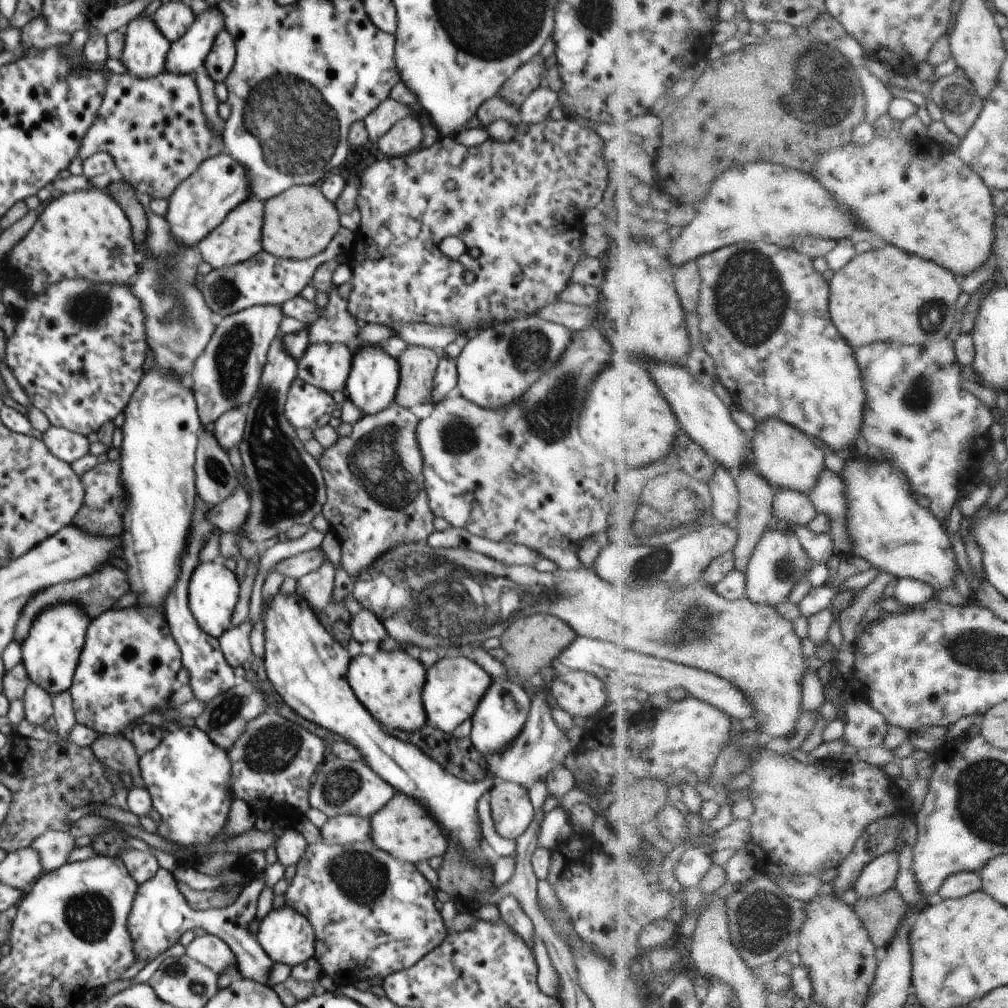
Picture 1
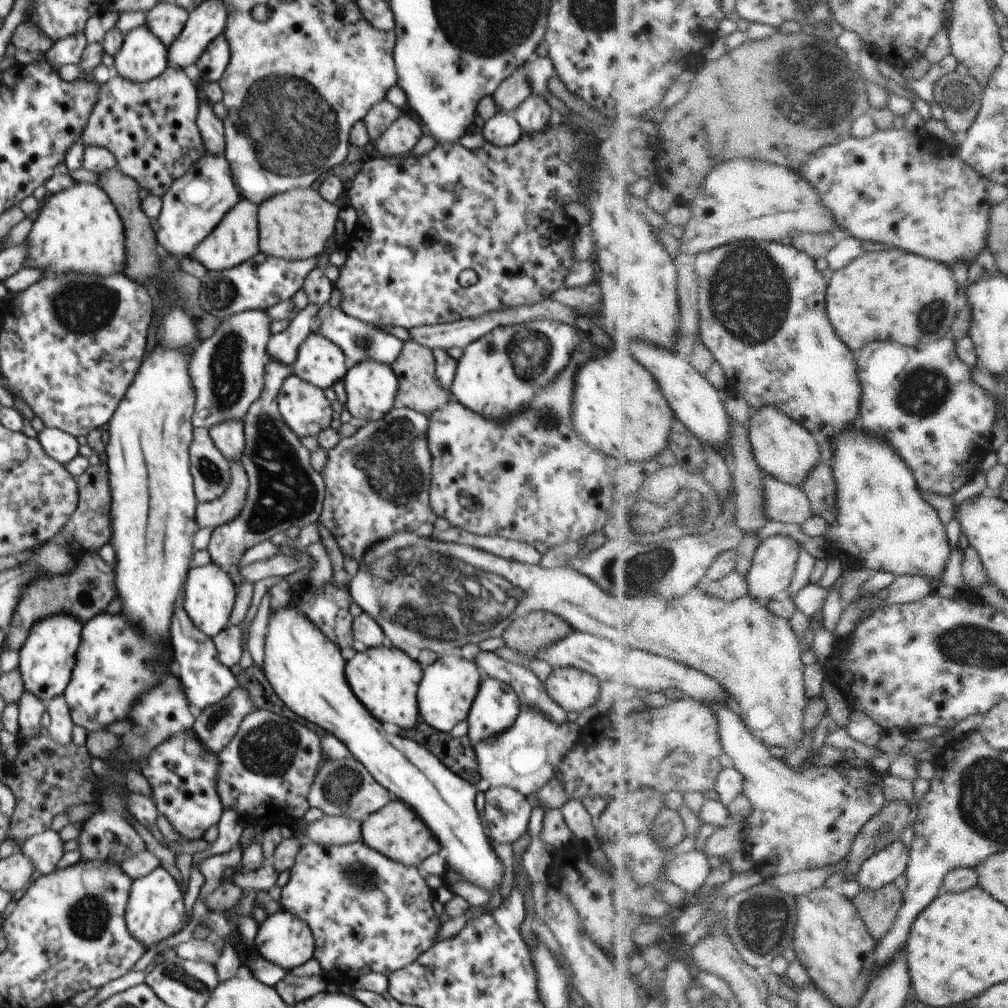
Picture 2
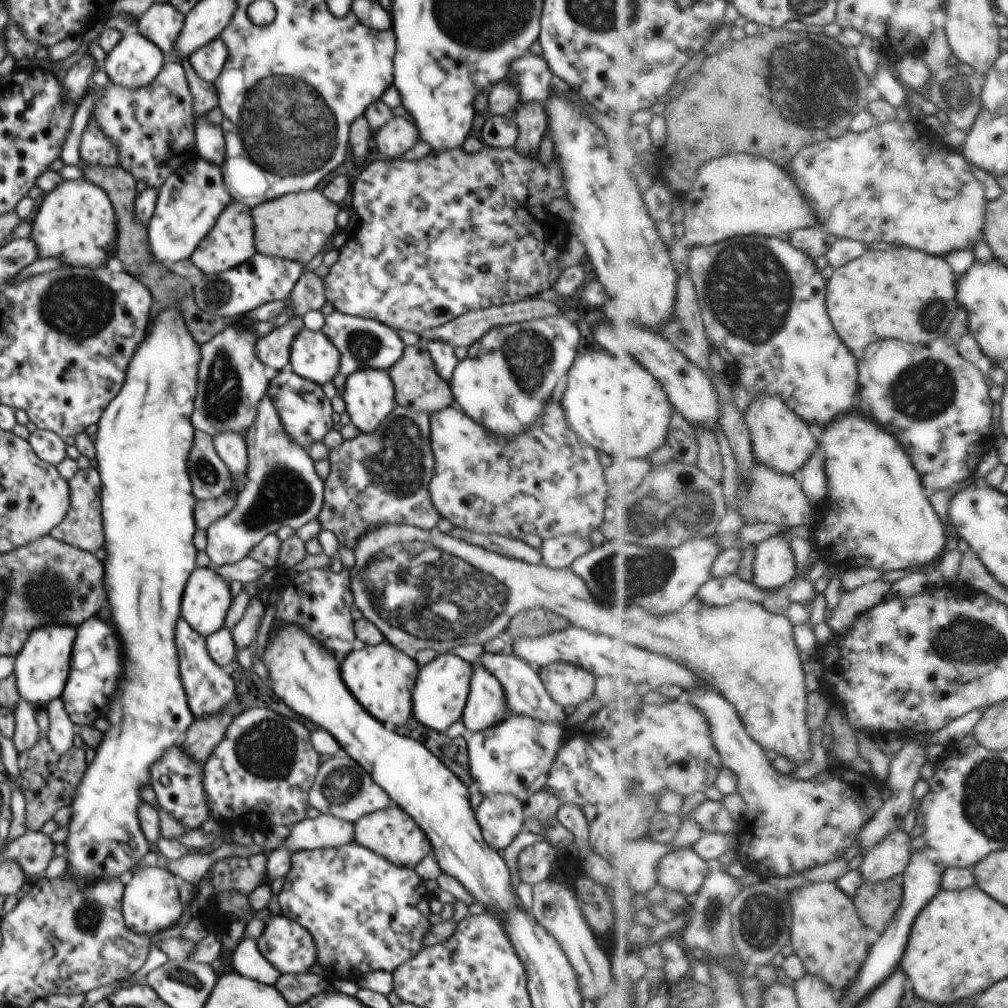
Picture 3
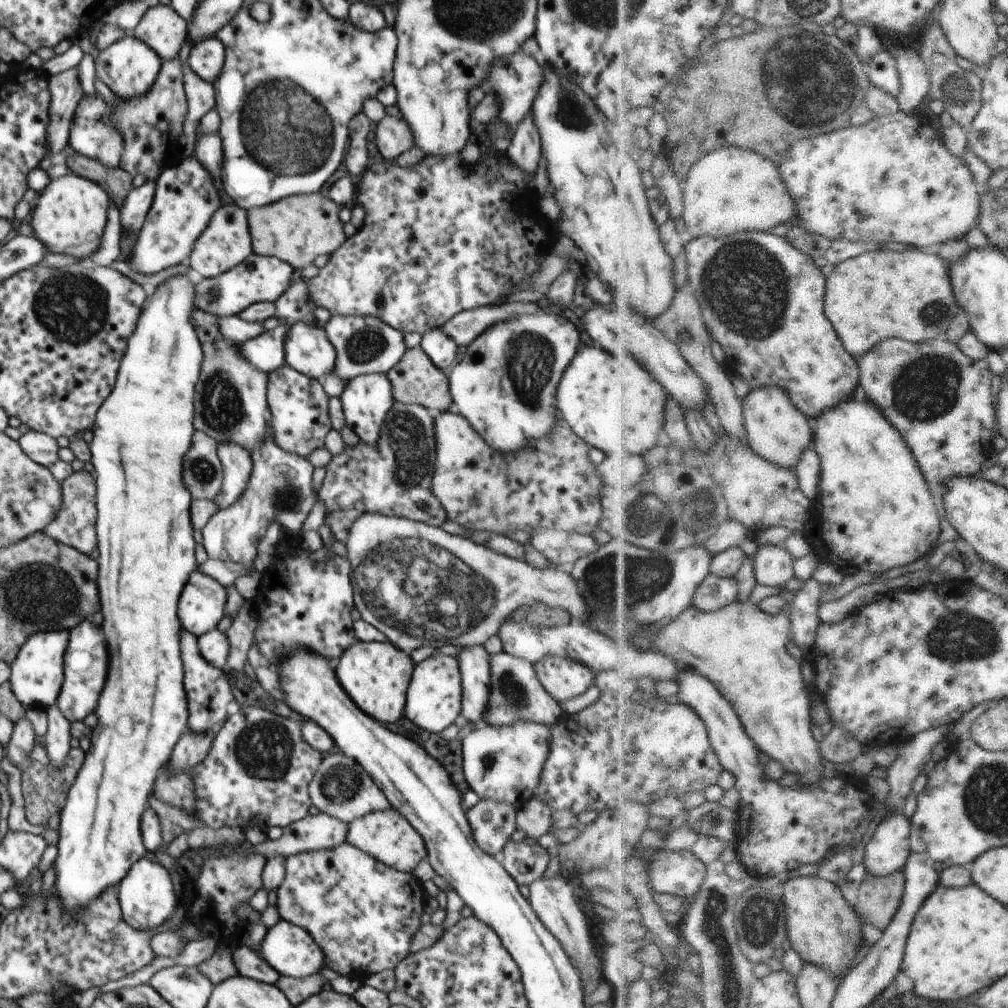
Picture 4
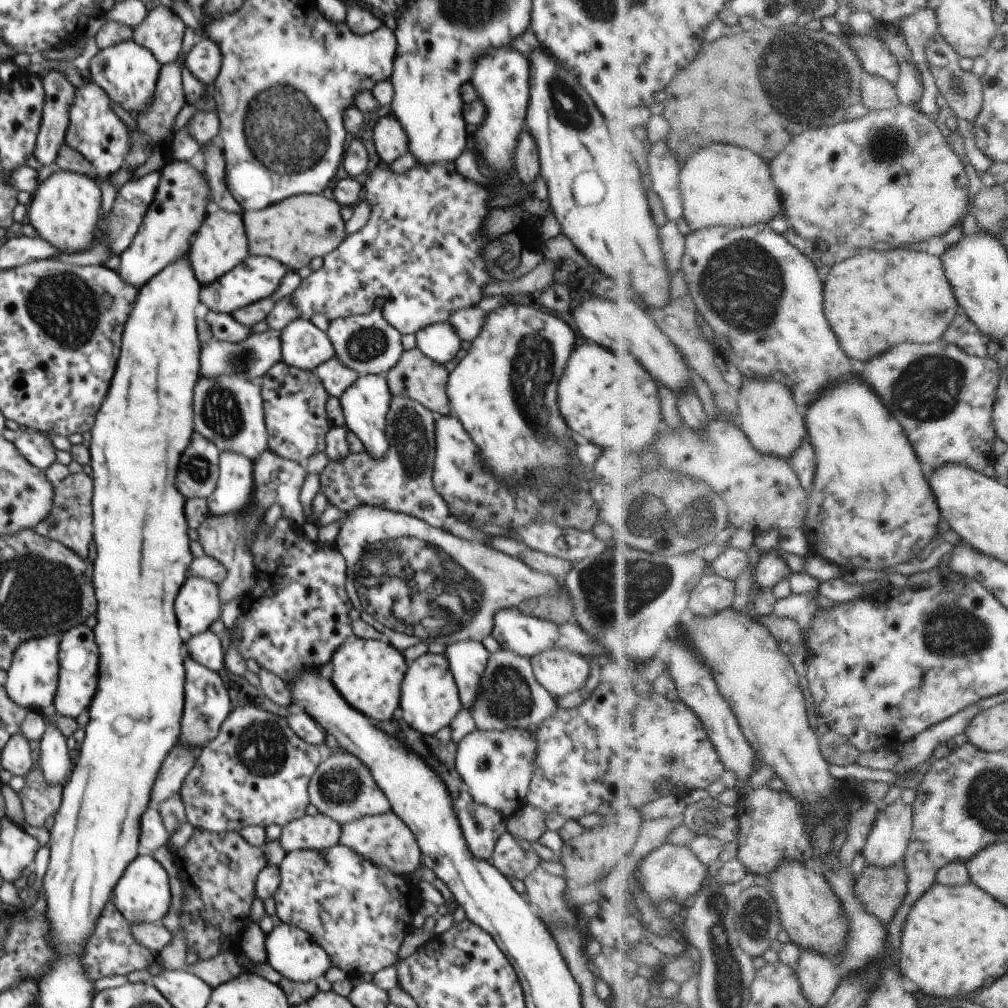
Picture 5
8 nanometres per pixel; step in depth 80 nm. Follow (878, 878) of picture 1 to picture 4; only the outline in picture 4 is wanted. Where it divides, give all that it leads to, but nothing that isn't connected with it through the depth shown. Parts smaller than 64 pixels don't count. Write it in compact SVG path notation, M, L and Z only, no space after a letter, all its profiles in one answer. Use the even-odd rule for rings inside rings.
M904 809L887 816L867 845L861 858L867 873L891 876L905 870L912 856L913 818L907 818Z

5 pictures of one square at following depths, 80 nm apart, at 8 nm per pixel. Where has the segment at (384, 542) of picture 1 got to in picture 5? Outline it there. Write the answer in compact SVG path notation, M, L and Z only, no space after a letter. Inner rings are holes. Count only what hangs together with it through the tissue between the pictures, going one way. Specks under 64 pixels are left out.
M392 395L386 416L385 432L390 444L386 456L377 461L365 451L350 453L340 462L330 461L320 474L320 491L329 503L345 513L359 508L360 504L378 506L414 516L440 529L449 516L449 509L432 482L435 420L436 416L422 404Z

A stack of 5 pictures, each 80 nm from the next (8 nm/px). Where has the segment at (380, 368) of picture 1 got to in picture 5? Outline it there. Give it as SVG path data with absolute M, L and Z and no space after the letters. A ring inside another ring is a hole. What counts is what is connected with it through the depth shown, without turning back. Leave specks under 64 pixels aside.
M368 374L359 377L339 399L346 419L346 428L358 436L358 440L364 444L365 451L377 461L386 456L386 452L390 448L385 432L390 398L392 398L392 395L388 390L386 378Z

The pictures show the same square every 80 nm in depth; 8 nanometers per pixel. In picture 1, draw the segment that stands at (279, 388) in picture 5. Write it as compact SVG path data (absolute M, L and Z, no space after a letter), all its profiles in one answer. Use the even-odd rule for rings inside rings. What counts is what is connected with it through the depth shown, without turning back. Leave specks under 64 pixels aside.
M299 377L290 384L284 402L284 416L294 429L305 428L316 432L329 425L335 403L328 392L304 383Z

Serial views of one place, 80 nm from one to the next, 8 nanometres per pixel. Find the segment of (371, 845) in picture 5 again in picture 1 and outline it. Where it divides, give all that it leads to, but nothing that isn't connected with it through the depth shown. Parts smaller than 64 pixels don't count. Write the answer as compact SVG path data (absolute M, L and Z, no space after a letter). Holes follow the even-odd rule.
M396 793L379 812L371 815L369 820L370 841L374 846L409 864L416 865L417 862L443 856L450 844L446 832L440 830L439 824L428 814L428 810L420 802L404 794Z

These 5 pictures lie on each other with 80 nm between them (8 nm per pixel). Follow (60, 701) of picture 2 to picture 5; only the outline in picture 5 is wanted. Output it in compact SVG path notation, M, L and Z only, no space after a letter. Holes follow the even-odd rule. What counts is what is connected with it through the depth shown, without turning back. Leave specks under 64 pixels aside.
M45 724L45 732L40 740L38 766L48 784L66 784L73 771L72 743L54 724Z

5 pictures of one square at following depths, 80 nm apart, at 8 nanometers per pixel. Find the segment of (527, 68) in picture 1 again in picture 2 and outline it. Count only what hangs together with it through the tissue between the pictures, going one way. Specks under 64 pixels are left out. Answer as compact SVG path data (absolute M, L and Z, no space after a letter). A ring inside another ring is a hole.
M519 67L512 76L506 78L491 95L498 113L511 113L530 96L530 82L526 70Z

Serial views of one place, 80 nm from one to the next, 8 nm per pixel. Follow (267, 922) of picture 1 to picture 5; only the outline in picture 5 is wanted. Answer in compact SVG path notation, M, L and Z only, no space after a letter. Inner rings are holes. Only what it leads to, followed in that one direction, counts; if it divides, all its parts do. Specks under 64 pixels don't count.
M282 923L274 927L274 930L266 935L265 948L267 964L292 982L312 982L320 976L325 976L332 967L328 954L308 934L289 924Z

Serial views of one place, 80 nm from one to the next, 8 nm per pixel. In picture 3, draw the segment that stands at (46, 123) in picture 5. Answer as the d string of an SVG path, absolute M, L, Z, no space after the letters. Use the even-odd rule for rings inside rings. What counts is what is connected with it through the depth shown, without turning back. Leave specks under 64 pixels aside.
M86 51L84 56L72 68L67 70L66 77L59 80L63 84L65 99L68 102L80 100L88 92L88 84L95 72L95 64L97 64L97 60L90 52Z

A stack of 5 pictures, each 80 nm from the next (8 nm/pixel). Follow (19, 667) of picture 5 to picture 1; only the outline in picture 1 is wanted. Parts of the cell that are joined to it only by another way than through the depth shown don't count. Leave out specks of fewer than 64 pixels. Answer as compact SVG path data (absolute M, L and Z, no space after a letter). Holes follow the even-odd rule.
M72 603L44 608L44 612L36 616L26 640L21 644L21 662L30 683L38 684L50 696L70 689L90 620L78 604Z

